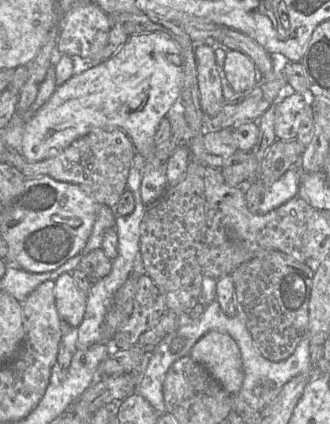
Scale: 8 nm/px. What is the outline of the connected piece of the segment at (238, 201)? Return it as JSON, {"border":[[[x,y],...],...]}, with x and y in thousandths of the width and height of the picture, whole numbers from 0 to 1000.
{"border":[[[618,392],[624,531],[606,585],[603,620],[615,649],[664,658],[700,646],[727,623],[794,594],[845,590],[903,618],[927,618],[930,521],[952,493],[900,460],[806,505],[764,502],[745,486],[736,443],[685,432],[667,396]]]}

